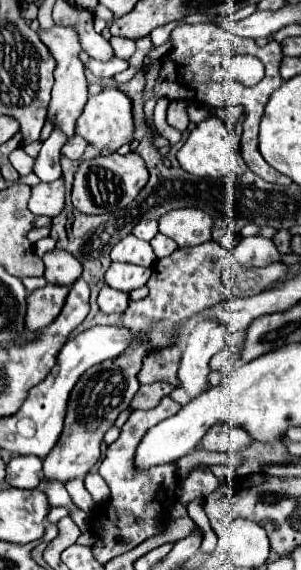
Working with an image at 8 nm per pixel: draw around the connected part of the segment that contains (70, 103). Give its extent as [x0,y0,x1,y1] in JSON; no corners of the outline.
[38,26,88,136]

